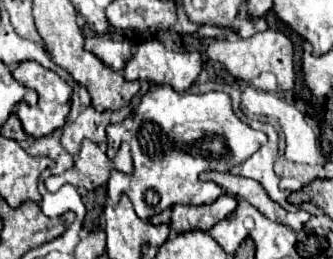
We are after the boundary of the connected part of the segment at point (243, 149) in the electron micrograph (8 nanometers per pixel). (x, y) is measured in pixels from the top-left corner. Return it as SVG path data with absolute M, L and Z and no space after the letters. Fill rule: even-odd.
M169 84L151 86L149 92L141 96L135 114L127 116L119 122L119 126L113 124L111 128L119 128L117 136L109 138L111 142L129 140L133 130L141 130L141 162L135 162L135 180L131 182L127 196L131 198L137 216L145 220L173 204L191 204L191 196L201 188L201 172L229 172L267 142L265 132L253 130L235 116L229 94L179 94ZM207 136L211 136L211 146L193 146Z

